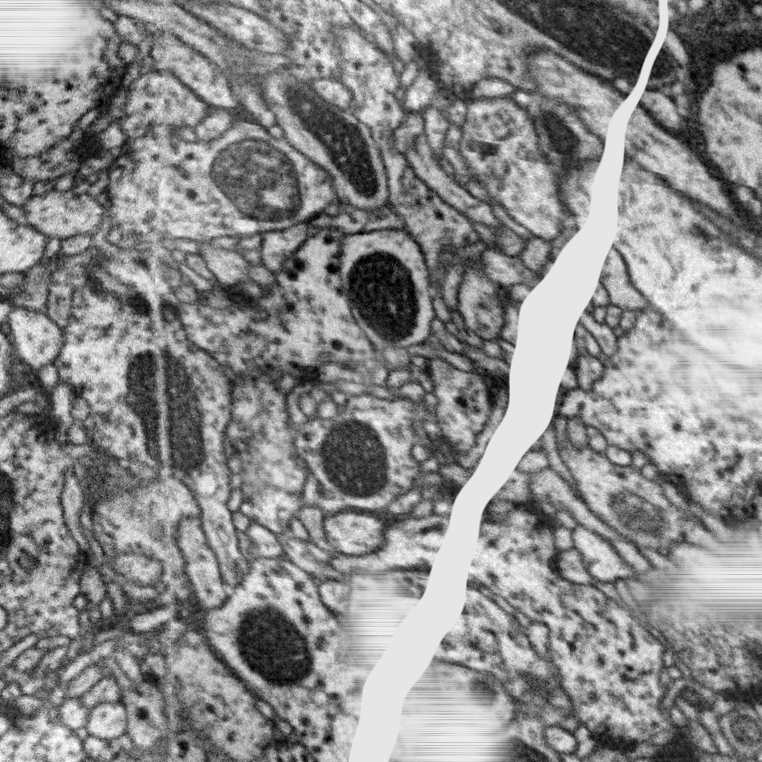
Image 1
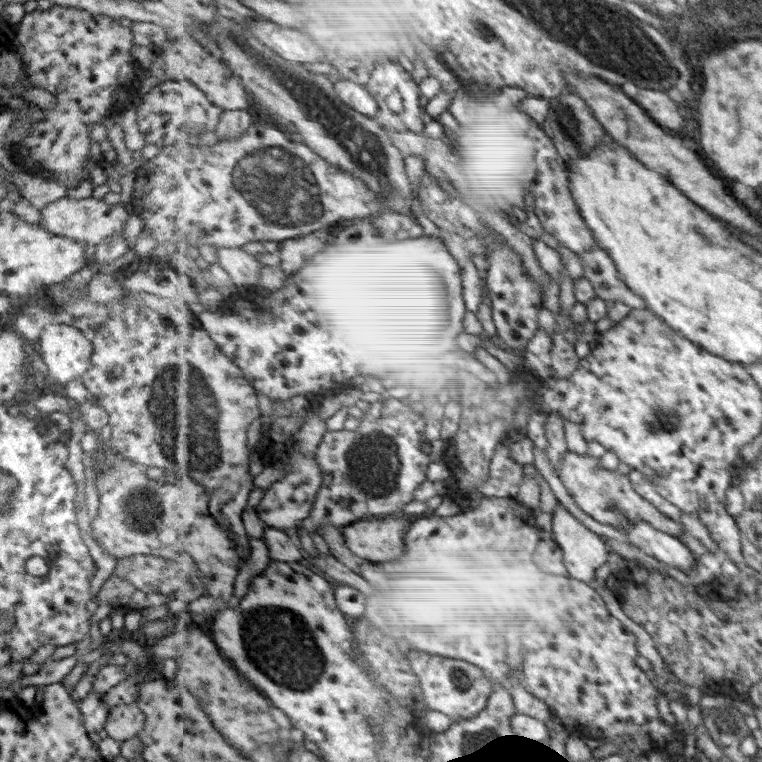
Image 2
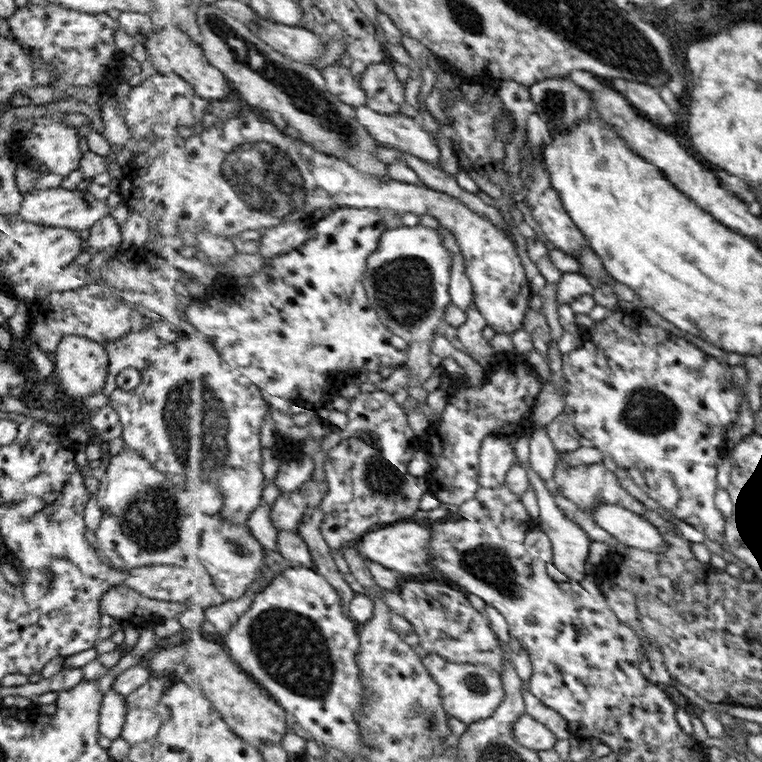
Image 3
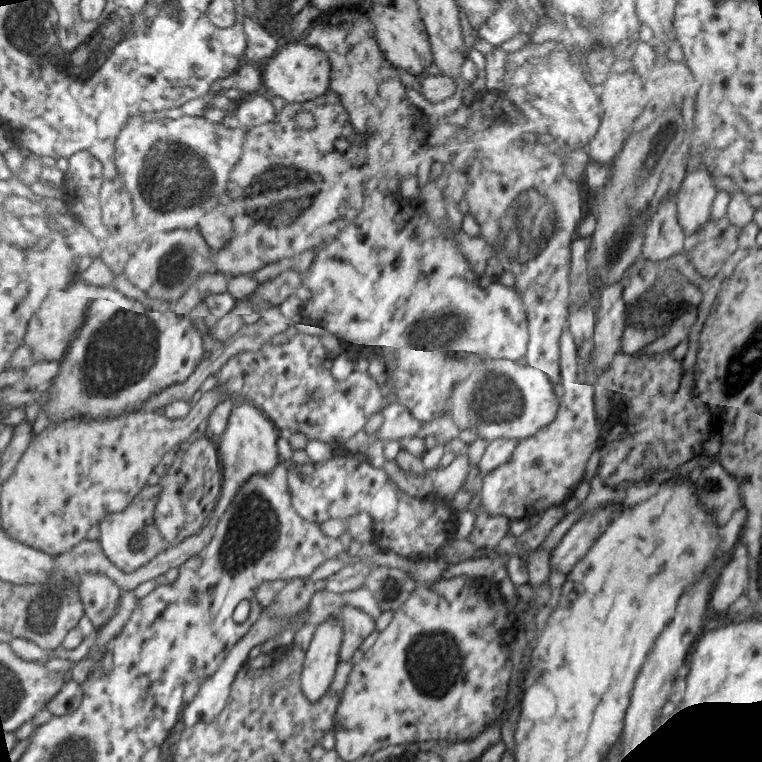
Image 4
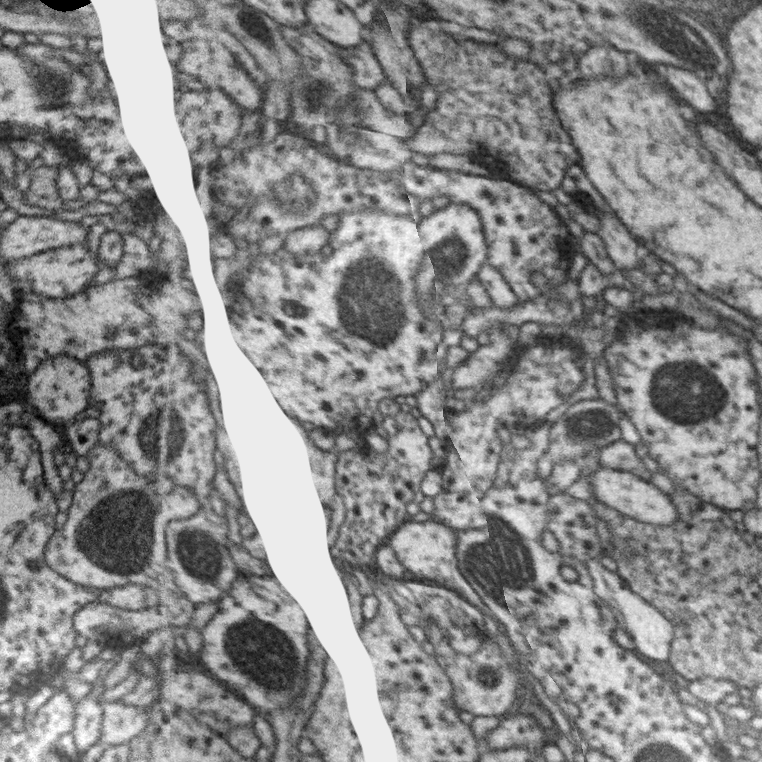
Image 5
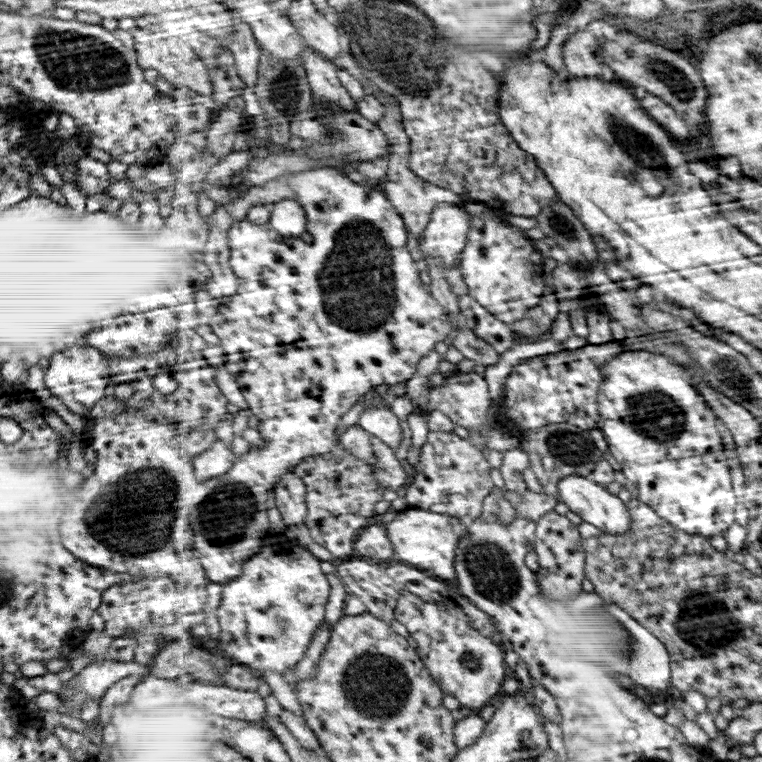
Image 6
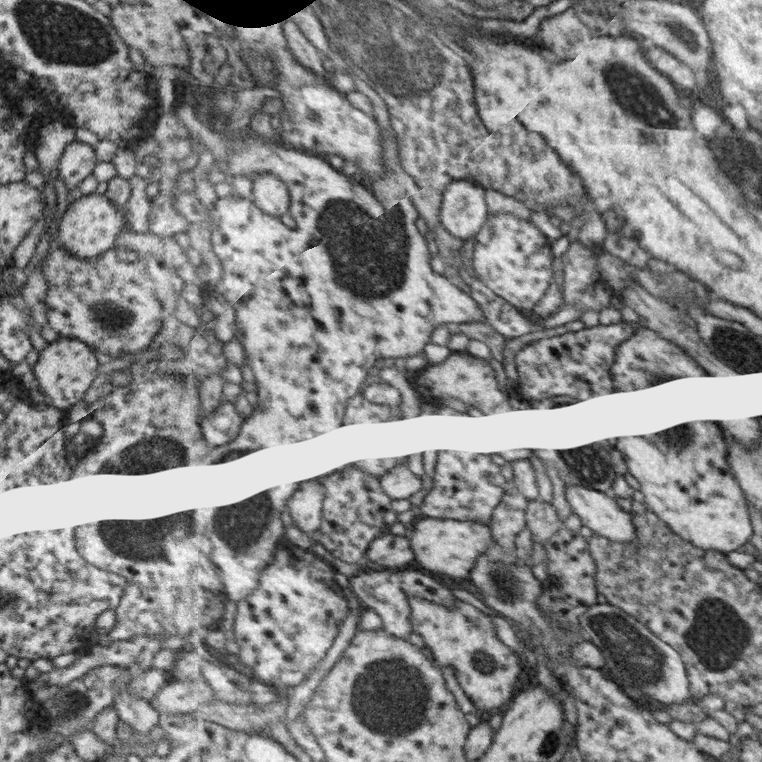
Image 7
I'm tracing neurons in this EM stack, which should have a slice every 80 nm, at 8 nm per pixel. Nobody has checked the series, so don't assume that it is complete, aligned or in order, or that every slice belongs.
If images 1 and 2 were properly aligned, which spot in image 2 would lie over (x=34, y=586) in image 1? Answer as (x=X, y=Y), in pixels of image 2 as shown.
(x=44, y=590)

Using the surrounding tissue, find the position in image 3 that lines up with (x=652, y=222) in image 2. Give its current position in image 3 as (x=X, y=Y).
(x=639, y=214)

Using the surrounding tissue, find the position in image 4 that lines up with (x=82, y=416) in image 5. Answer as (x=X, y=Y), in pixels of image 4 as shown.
(x=274, y=106)

